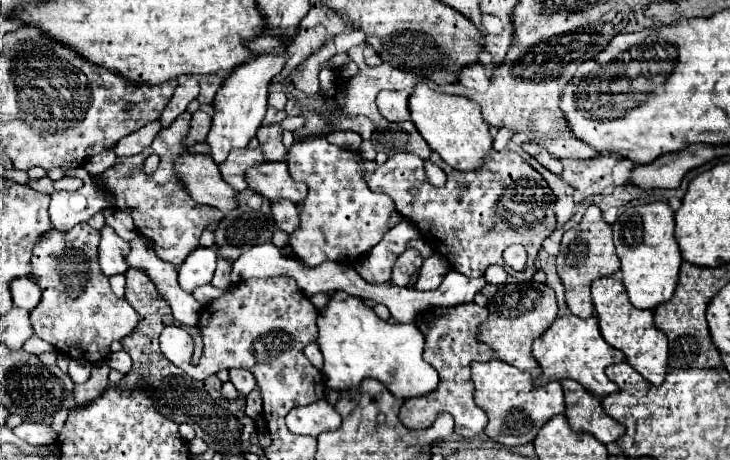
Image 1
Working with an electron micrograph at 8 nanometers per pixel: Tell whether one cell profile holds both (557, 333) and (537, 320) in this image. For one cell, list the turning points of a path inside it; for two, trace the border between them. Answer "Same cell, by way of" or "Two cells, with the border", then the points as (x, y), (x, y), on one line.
Two cells, with the border (538, 369), (538, 363), (533, 359), (532, 354), (533, 343), (535, 339), (541, 337), (551, 327), (553, 321), (558, 316)

